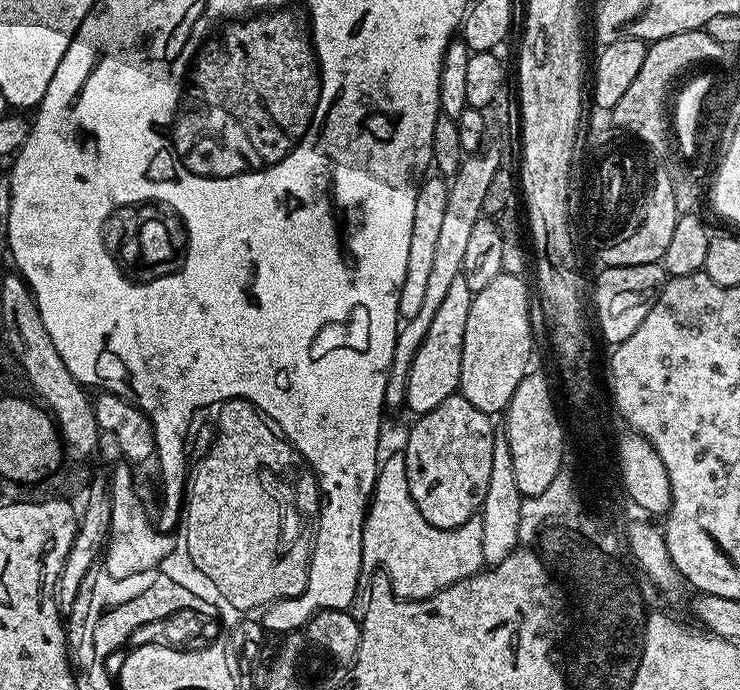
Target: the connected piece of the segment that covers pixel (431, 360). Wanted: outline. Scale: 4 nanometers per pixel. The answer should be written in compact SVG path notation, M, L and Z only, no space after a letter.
M464 276L454 278L446 299L442 301L442 306L438 306L438 314L434 314L434 322L430 322L424 344L410 366L404 395L406 408L416 412L417 417L425 416L430 410L434 410L434 406L442 406L446 398L457 395L462 370L462 334L466 334L466 318L470 314L473 295L470 286L466 286Z

